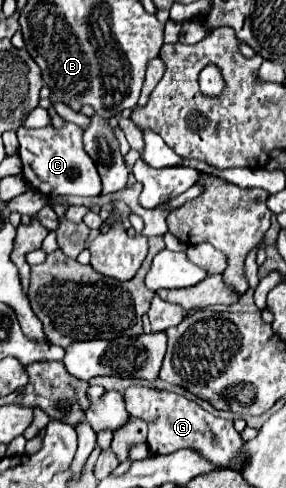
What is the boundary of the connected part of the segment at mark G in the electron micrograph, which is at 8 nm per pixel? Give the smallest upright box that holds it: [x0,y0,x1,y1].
[125,386,245,470]

